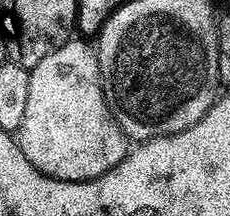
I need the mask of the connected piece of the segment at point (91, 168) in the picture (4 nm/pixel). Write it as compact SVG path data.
M83 39L66 41L30 69L29 100L17 131L25 159L46 177L62 181L96 181L105 171L116 169L129 152L129 138L115 122L103 94L99 54L86 43Z

